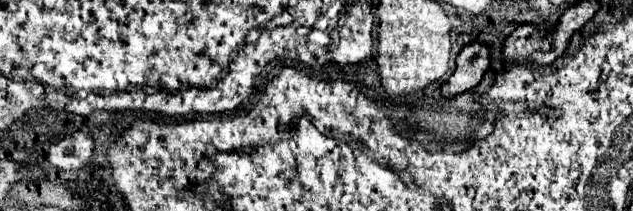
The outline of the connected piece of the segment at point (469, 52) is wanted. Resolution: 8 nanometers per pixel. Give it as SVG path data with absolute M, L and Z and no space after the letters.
M474 42L466 46L456 58L456 72L440 86L440 96L454 98L470 88L474 88L484 72L488 70L488 48Z

